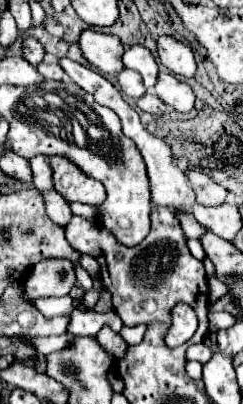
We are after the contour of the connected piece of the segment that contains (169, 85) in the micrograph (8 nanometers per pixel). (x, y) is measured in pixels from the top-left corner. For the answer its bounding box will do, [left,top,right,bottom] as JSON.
[155,71,195,113]

